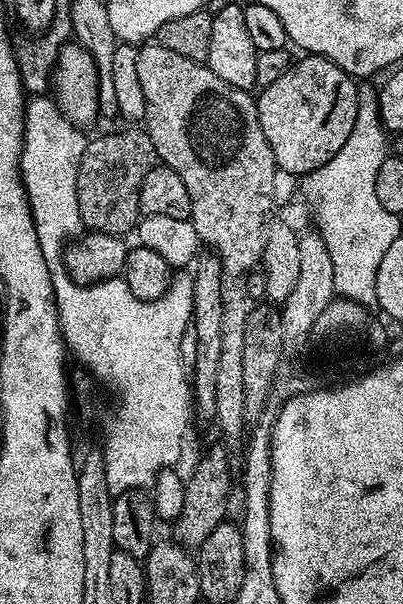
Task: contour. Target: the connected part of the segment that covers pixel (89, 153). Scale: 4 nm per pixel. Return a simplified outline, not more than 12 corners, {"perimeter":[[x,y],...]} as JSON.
{"perimeter":[[147,129],[85,145],[78,216],[85,231],[128,236],[158,164]]}

